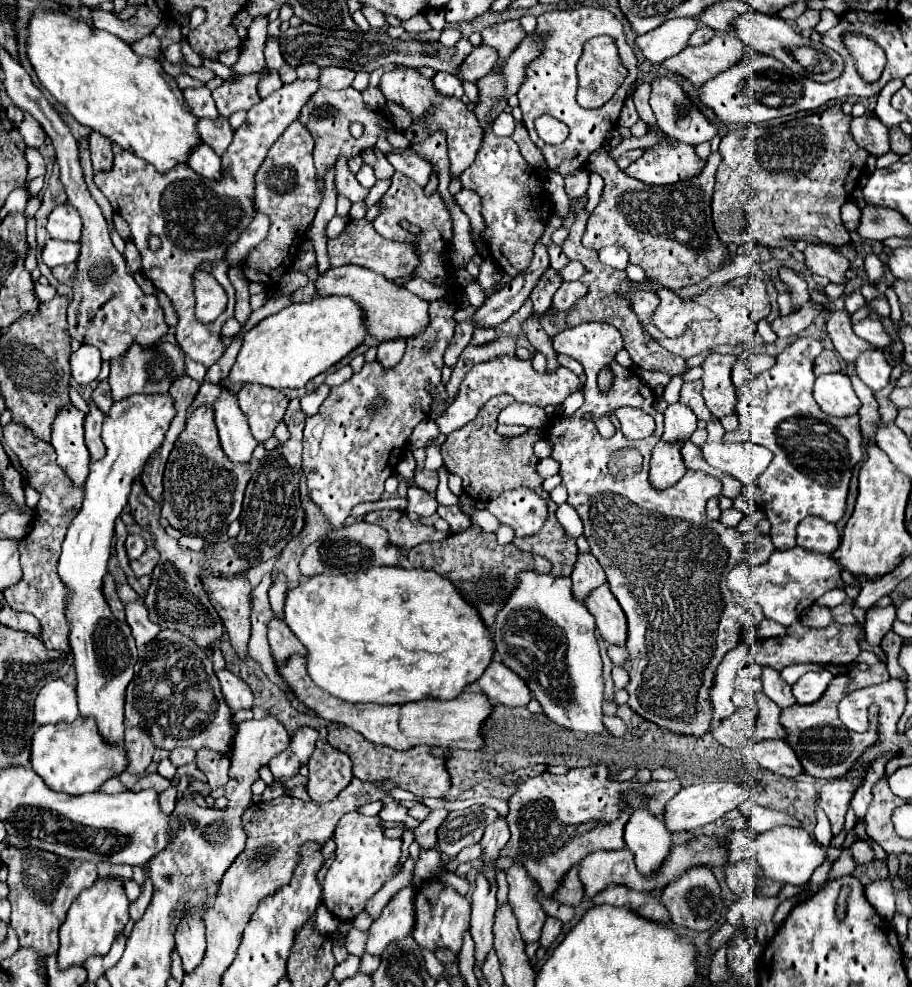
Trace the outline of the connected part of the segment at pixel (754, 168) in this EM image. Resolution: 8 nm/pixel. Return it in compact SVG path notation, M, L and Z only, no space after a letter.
M840 106L810 114L804 118L784 122L748 124L744 128L730 130L720 142L722 162L718 166L714 196L712 196L712 222L722 244L748 244L760 242L768 248L792 250L798 238L818 240L822 244L842 246L850 242L840 220L840 206L850 200L850 192L856 188L858 178L864 172L868 152L862 150L850 136L852 116L842 114Z

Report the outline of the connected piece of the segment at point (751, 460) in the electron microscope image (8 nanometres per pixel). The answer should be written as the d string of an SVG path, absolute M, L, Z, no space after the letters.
M720 420L710 422L706 426L708 437L702 446L702 454L710 466L724 470L730 476L736 476L740 482L748 482L748 486L758 484L758 478L768 468L772 460L772 452L758 444L748 446L727 446L723 442L724 428Z

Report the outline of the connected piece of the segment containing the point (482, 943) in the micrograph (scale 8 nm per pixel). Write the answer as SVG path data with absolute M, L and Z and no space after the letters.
M478 874L476 888L472 894L472 920L470 920L470 934L474 938L474 966L480 968L494 948L494 912L496 912L496 884L488 882L484 874Z

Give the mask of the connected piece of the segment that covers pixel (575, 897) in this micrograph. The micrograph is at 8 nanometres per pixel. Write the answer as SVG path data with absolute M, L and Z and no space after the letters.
M576 866L568 872L568 878L564 878L564 886L560 886L560 894L556 894L556 900L568 906L578 906L584 900L584 884L578 878Z

